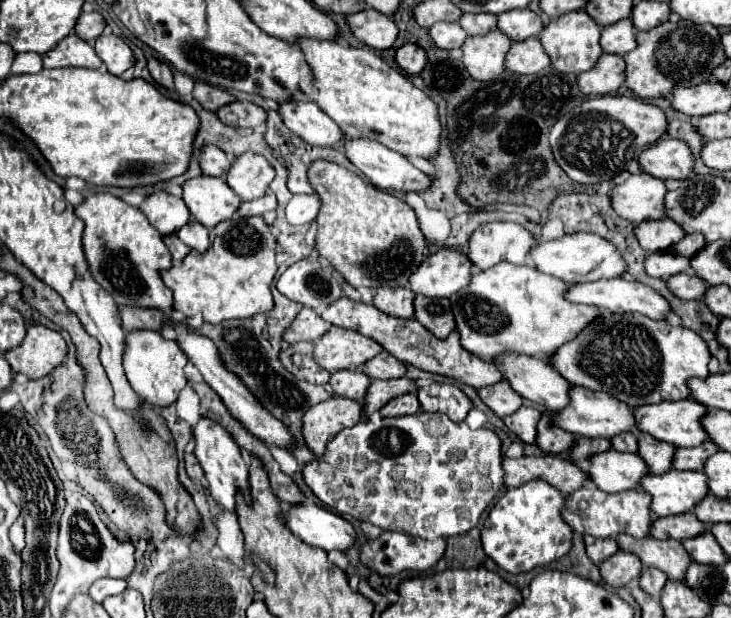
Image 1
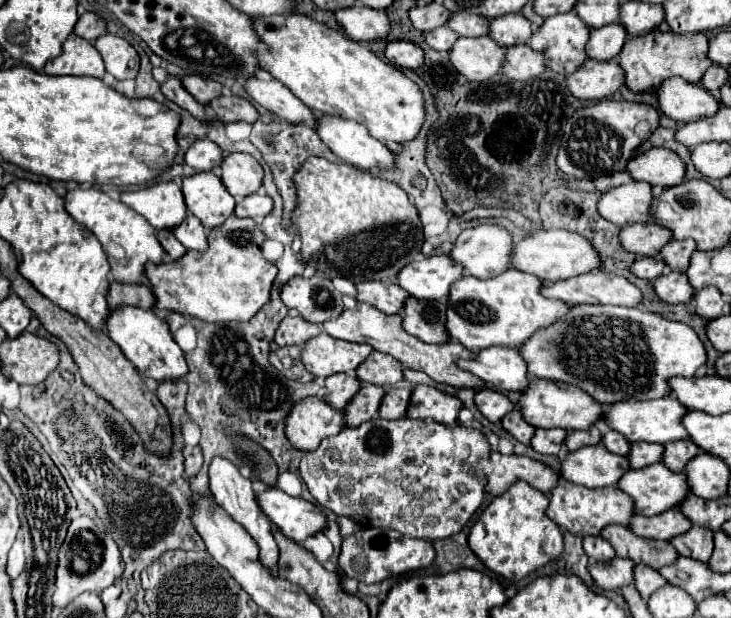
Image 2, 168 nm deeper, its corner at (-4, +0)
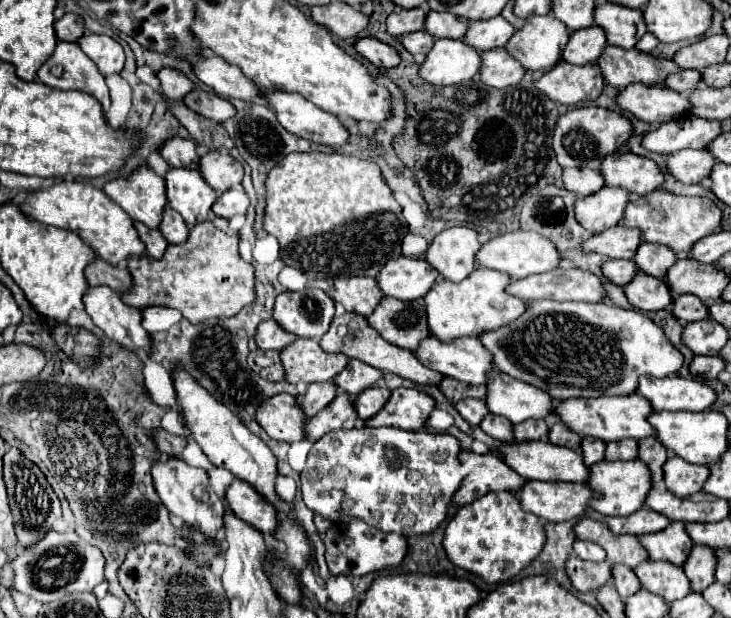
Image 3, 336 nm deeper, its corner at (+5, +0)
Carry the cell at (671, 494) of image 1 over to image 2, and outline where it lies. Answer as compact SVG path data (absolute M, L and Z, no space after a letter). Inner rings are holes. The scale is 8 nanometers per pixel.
M661 462L647 466L647 470L627 470L617 488L633 498L633 512L641 516L661 514L689 494L685 474L675 474Z

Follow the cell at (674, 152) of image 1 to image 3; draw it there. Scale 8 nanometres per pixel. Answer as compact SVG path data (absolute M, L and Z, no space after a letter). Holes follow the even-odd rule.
M634 152L604 158L600 172L606 180L606 186L620 186L630 192L638 192L640 196L654 192L664 182L664 174L660 172L658 164Z

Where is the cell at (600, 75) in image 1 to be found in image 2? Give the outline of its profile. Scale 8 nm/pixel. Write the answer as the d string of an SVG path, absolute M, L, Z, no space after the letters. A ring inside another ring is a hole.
M589 58L567 76L569 92L579 100L611 98L623 86L623 82L623 70L615 58L609 62Z

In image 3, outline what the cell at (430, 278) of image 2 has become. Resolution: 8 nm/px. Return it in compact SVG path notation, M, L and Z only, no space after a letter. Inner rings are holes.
M400 256L378 274L378 284L386 296L400 300L418 300L428 294L432 284L438 280L438 270L420 258Z

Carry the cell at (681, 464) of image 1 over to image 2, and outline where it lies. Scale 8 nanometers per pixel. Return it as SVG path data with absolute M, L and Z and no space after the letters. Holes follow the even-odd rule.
M681 440L681 442L667 442L663 444L665 454L663 454L663 464L673 470L673 472L683 472L685 464L699 454L699 448L691 440Z

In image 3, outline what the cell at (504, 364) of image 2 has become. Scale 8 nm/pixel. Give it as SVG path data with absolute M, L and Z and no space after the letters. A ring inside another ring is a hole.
M430 336L418 346L416 356L430 370L436 370L444 376L450 376L450 378L456 378L456 380L468 382L468 384L486 384L488 374L494 370L492 354L484 348L484 344L478 338L460 338L460 342L446 344L446 342L440 342L438 338Z

